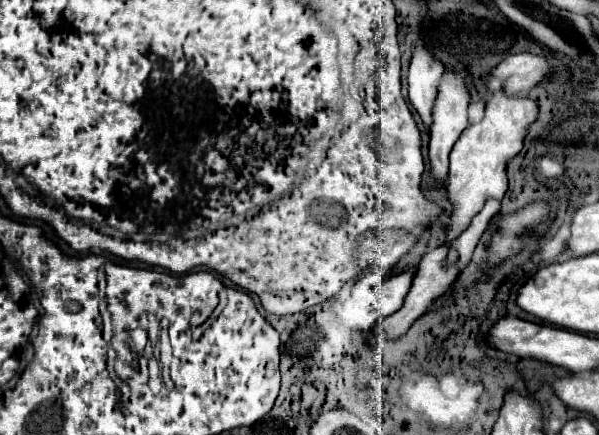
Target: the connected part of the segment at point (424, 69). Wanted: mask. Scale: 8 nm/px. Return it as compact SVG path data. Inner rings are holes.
M415 49L409 65L409 101L423 119L423 125L431 127L431 109L439 91L439 79L443 65L427 53L427 49Z

